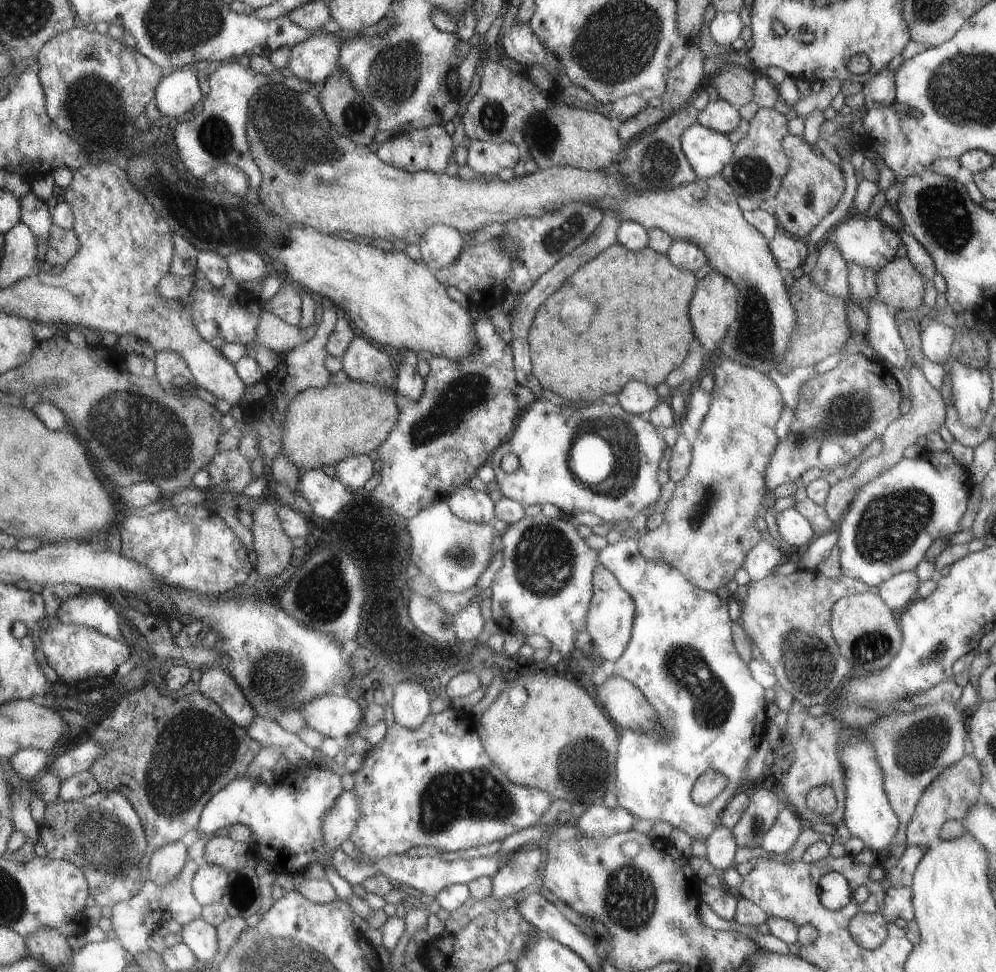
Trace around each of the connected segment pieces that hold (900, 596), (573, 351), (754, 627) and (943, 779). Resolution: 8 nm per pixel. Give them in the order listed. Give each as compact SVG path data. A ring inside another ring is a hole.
M913 571L898 572L878 584L877 596L889 610L902 611L916 597L917 584L919 580Z
M611 244L567 276L565 282L537 308L527 334L533 376L539 380L541 388L555 392L569 402L593 402L603 394L617 394L629 380L639 380L647 386L663 382L665 376L683 362L689 352L689 342L693 340L687 302L691 300L695 284L695 276L675 268L665 254L657 254L649 248L629 252L619 244ZM645 288L647 312L657 314L645 314Z
M795 569L787 575L771 573L761 580L750 581L746 590L747 594L740 603L740 615L737 622L744 630L749 642L761 654L761 660L772 668L776 685L781 686L793 697L793 700L805 708L830 701L839 687L847 680L847 672L849 672L849 664L845 658L839 656L837 645L831 636L829 626L831 606L842 596L867 592L869 586L843 575L826 578L818 570L811 572L811 570Z
M963 754L959 760L937 774L935 780L931 780L916 802L913 814L906 826L906 844L917 846L917 844L934 843L938 839L943 822L947 822L947 820L962 821L967 810L978 801L980 782L979 762L971 754Z

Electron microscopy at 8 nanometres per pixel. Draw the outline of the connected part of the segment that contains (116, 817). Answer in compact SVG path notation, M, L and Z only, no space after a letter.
M99 789L95 794L65 802L59 797L46 808L39 840L52 859L77 864L87 874L90 894L100 907L113 909L141 891L141 862L147 851L147 835L135 805L121 792Z

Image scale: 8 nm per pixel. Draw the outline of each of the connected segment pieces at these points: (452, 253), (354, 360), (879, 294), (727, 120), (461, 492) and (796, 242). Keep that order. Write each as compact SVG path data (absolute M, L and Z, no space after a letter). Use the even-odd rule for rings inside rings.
M447 225L432 226L421 241L421 261L434 271L457 261L470 240L460 230Z
M362 336L355 337L347 352L342 356L343 372L357 382L373 382L392 388L393 364L381 348Z
M907 257L891 259L874 273L874 281L876 300L895 311L922 303L925 281Z
M717 97L715 100L707 102L703 110L698 111L696 121L707 130L727 135L739 122L737 111L738 107Z
M463 485L447 499L455 516L471 522L485 524L493 516L493 502L485 491Z
M777 232L768 241L769 252L777 268L791 272L807 257L807 245L804 240L791 237L784 232Z

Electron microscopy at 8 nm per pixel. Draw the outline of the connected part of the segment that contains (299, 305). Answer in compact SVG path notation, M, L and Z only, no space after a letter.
M286 281L284 287L265 304L265 309L289 324L299 326L303 312L303 298L300 293L301 288L297 284Z

